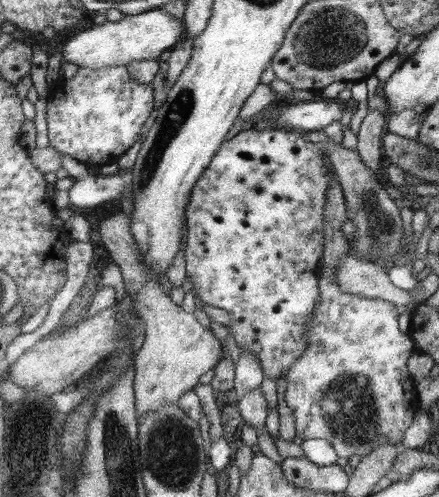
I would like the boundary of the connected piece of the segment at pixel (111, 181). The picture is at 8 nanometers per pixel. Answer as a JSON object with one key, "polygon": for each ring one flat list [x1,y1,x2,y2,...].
{"polygon":[[59,153,59,158,61,158,61,168,65,168,67,170,69,177,73,177,75,179,75,184,69,188,69,200,73,206,80,208,91,208,100,206,100,204,105,204,110,200,118,200,113,201,120,203,121,194,125,190,125,180,123,178,129,174,129,172,119,171,117,174,111,174,111,176,105,176,101,173,92,172,88,173,89,168,78,162,77,160,71,159,71,157,67,155,61,155]]}

